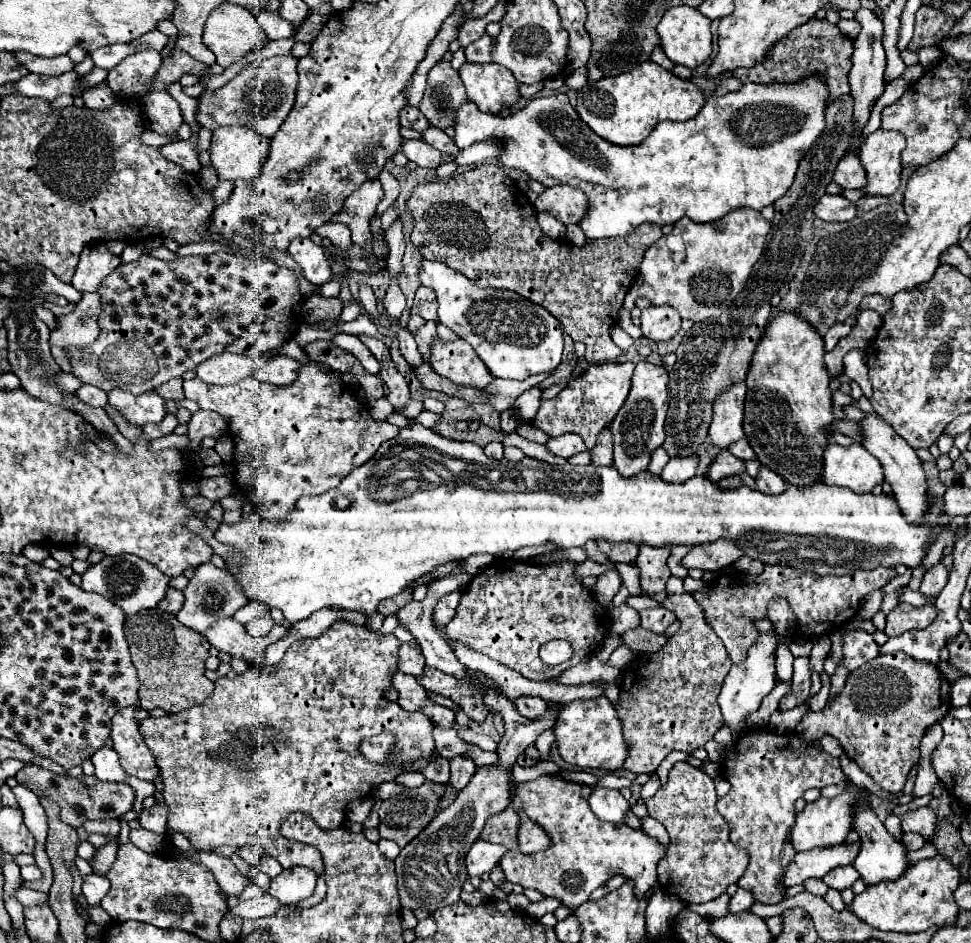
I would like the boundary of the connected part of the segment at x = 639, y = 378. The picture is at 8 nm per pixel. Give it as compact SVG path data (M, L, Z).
M641 361L635 365L633 383L629 397L619 409L617 417L611 423L613 441L615 441L615 467L623 477L635 475L649 467L649 453L657 449L665 439L665 411L667 411L667 371L661 365Z

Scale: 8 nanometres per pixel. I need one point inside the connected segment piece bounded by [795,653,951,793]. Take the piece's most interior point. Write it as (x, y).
(880, 717)

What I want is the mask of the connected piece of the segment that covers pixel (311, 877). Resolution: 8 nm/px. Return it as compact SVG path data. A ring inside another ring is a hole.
M307 867L285 869L275 879L271 879L269 895L283 905L297 905L299 901L313 895L315 881L317 875Z

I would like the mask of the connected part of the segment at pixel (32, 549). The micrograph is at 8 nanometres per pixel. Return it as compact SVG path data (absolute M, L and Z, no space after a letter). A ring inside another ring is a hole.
M29 545L27 549L23 549L23 555L35 563L43 563L49 557L49 551L43 545Z

